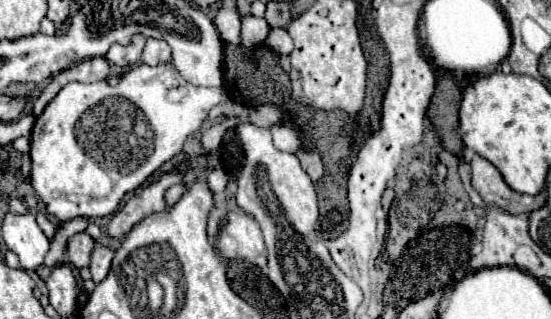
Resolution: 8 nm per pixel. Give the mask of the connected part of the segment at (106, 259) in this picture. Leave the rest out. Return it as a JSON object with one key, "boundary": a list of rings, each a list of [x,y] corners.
{"boundary":[[[95,244],[93,254],[91,254],[91,266],[89,266],[89,270],[91,270],[91,274],[93,274],[93,282],[95,282],[95,284],[99,284],[99,282],[107,276],[109,268],[111,268],[113,254],[115,254],[115,252],[113,252],[109,246]]]}

